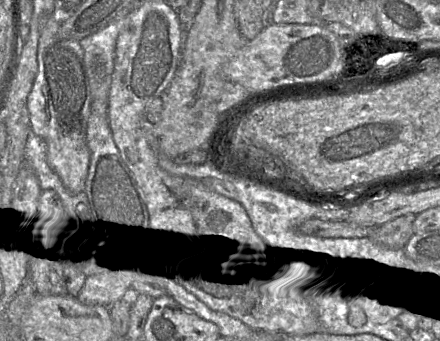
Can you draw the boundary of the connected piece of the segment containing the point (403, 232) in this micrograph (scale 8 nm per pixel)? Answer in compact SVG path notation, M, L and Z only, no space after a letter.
M407 214L407 215L397 217L395 219L379 226L378 228L374 229L372 232L370 232L370 235L367 236L367 238L348 238L348 239L366 240L366 241L370 242L371 244L389 252L389 253L396 253L396 254L400 255L400 251L402 250L402 248L406 245L408 240L411 238L411 236L414 235L413 231L412 231L412 223L413 223L413 219L415 216L416 216L415 214Z

